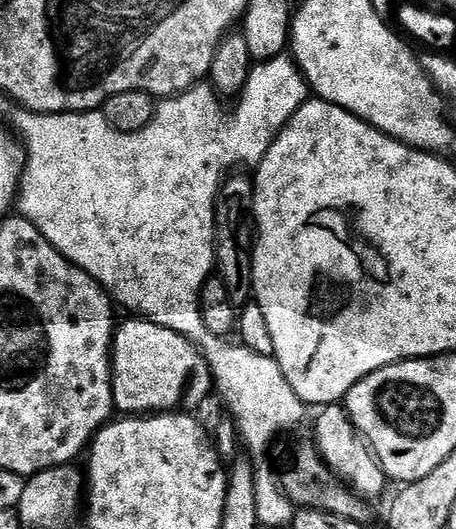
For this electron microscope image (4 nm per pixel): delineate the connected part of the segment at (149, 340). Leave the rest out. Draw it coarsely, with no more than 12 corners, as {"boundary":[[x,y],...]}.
{"boundary":[[148,319],[112,336],[112,402],[132,417],[214,391],[199,347]]}

